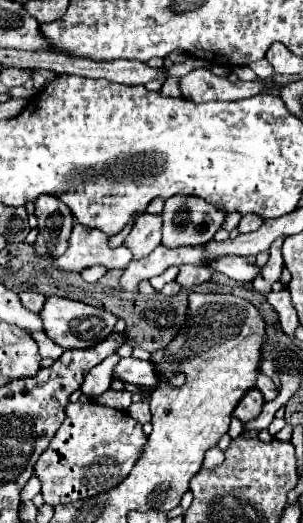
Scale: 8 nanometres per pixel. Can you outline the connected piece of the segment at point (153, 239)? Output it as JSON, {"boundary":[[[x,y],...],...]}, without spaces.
{"boundary":[[[153,214],[139,216],[129,236],[123,242],[123,246],[131,250],[133,260],[145,258],[159,244],[161,244],[161,216],[153,216]]]}

